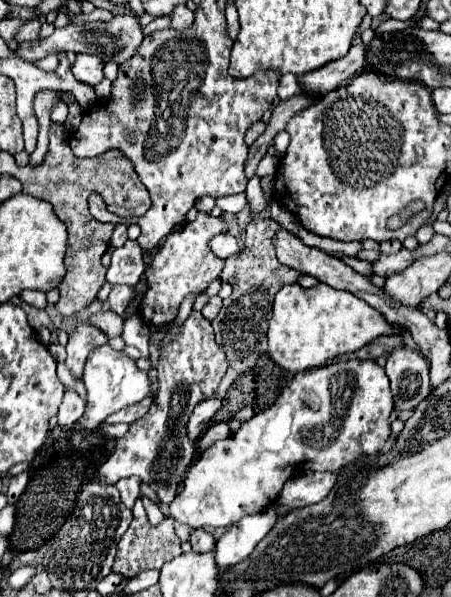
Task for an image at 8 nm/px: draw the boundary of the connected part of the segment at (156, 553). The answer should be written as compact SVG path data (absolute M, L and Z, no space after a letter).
M137 500L137 504L133 506L133 522L129 526L129 530L123 534L123 538L117 544L117 554L115 554L115 562L113 562L113 572L125 576L125 578L133 578L137 572L147 569L161 569L162 565L171 561L175 556L182 553L179 546L179 538L173 530L173 520L165 518L161 524L151 526L145 514L145 508L141 504L141 500Z

